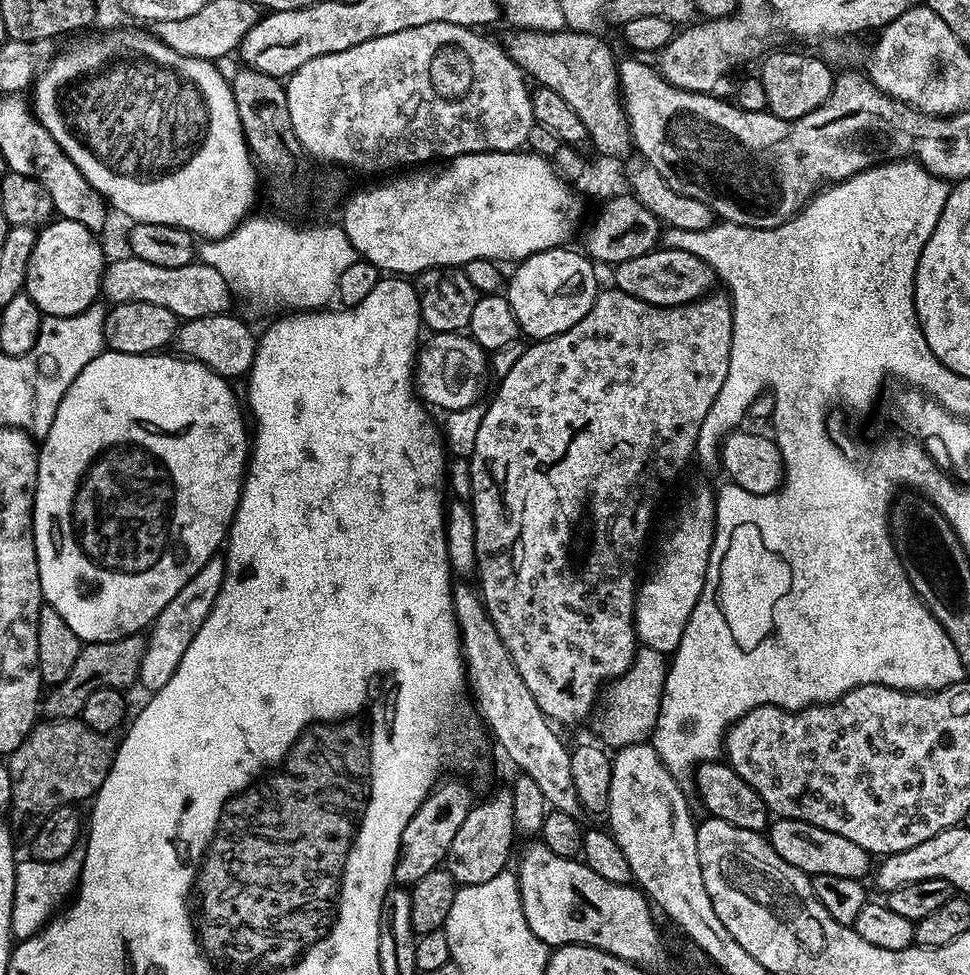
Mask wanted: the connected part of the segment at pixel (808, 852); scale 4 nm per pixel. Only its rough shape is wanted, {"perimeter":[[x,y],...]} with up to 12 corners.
{"perimeter":[[773,819],[766,839],[809,877],[863,881],[869,852],[842,834]]}

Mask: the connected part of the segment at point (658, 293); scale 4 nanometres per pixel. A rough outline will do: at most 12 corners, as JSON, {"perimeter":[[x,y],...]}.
{"perimeter":[[657,246],[615,265],[619,292],[663,308],[713,291],[715,270]]}

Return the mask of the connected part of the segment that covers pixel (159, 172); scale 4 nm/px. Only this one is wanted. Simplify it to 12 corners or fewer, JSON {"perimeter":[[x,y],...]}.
{"perimeter":[[120,28],[30,107],[138,224],[201,241],[255,209],[229,77]]}

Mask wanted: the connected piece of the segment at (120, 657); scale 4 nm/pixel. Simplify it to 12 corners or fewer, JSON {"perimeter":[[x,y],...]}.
{"perimeter":[[147,635],[85,643],[66,682],[47,689],[45,717],[79,717],[99,688],[140,678]]}

